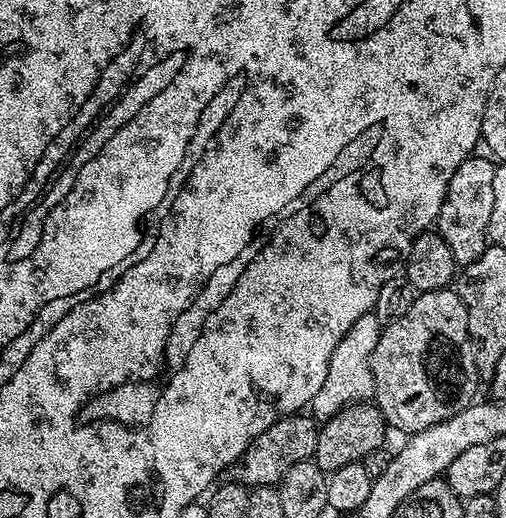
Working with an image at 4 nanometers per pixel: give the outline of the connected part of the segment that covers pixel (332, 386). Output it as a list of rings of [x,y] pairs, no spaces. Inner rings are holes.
[[[369,313],[358,317],[354,325],[338,341],[334,353],[330,357],[330,369],[326,373],[326,381],[322,381],[322,389],[312,398],[310,411],[317,420],[323,421],[334,417],[344,407],[352,403],[367,403],[375,396],[374,373],[372,372],[372,354],[374,345],[378,345],[378,337],[382,330],[382,324],[375,313]]]

